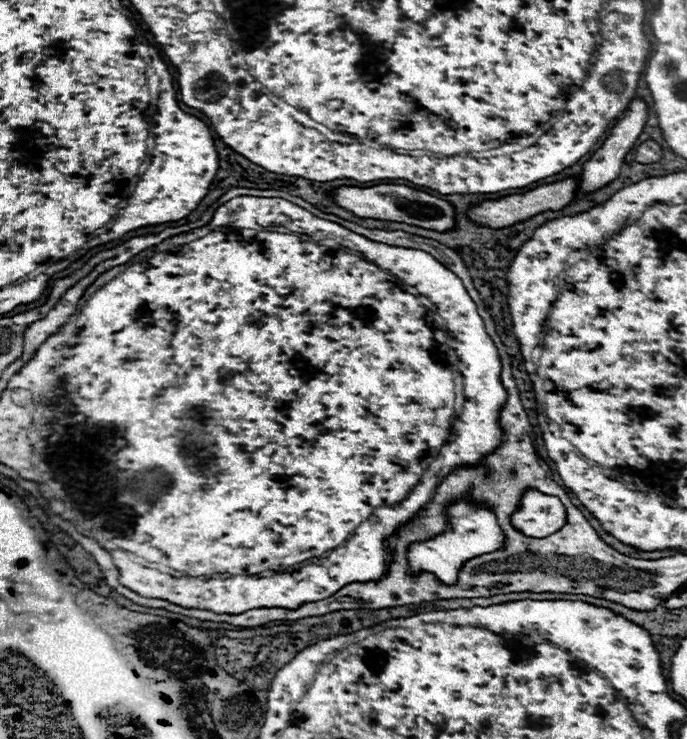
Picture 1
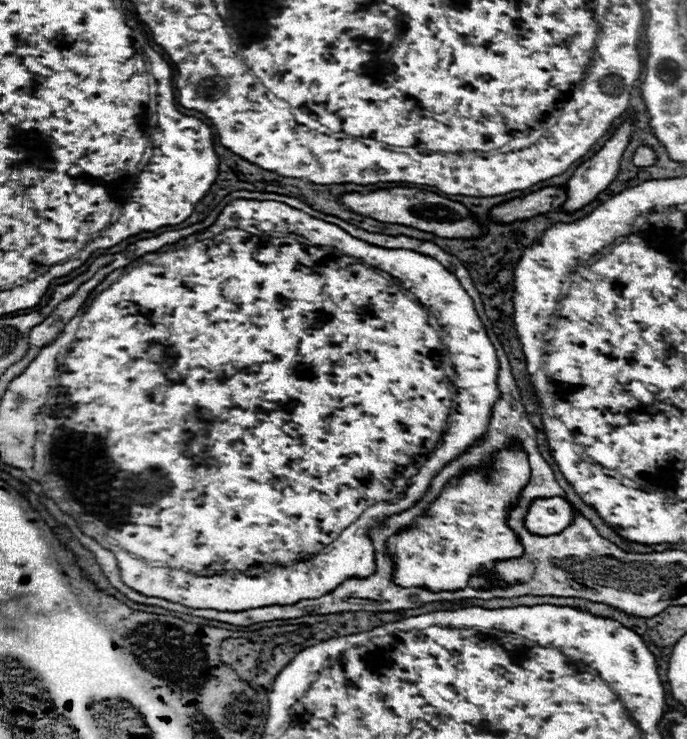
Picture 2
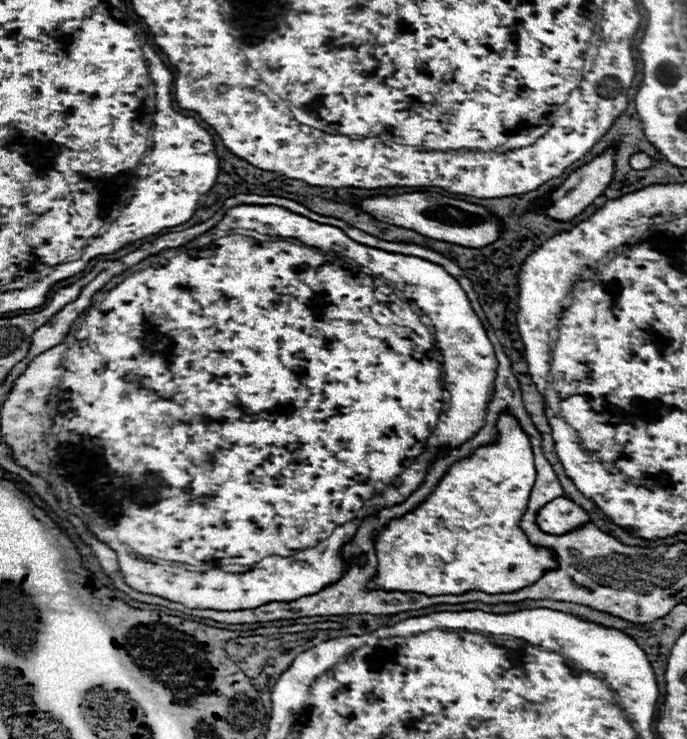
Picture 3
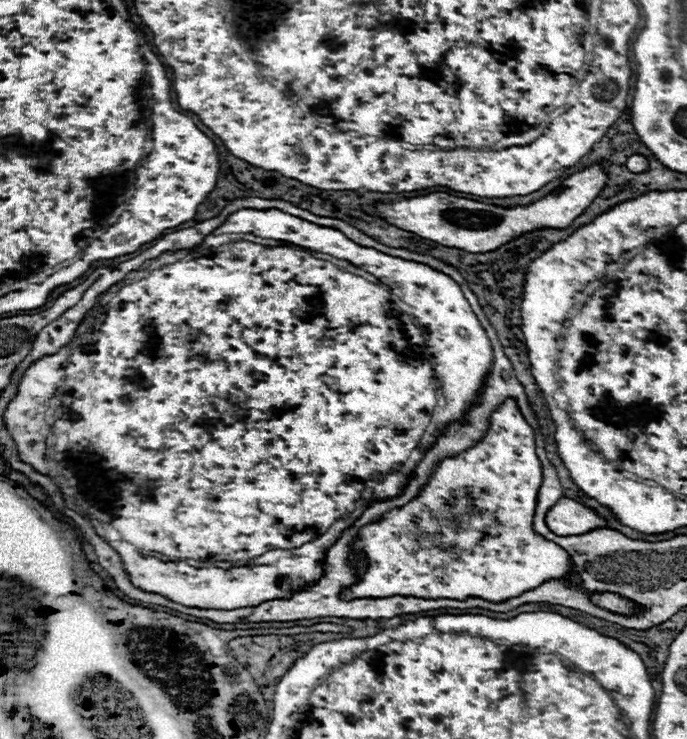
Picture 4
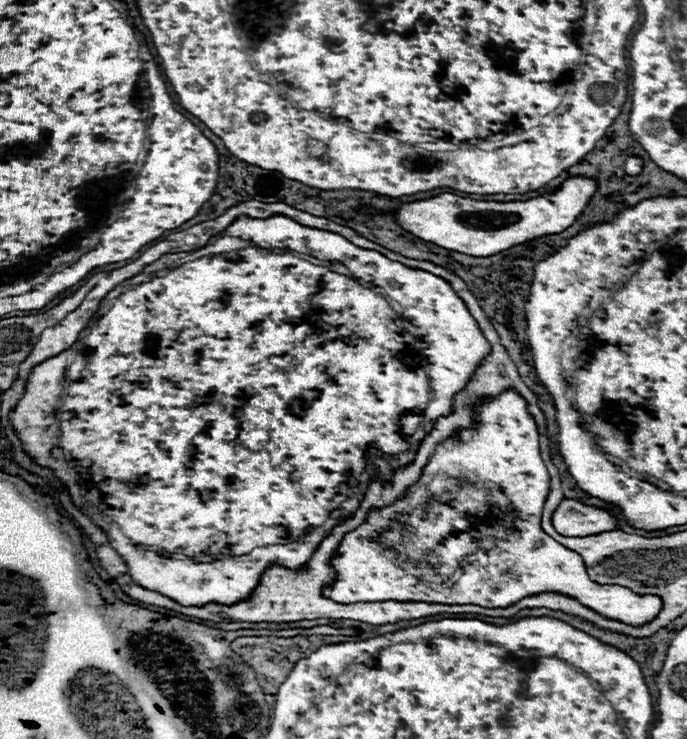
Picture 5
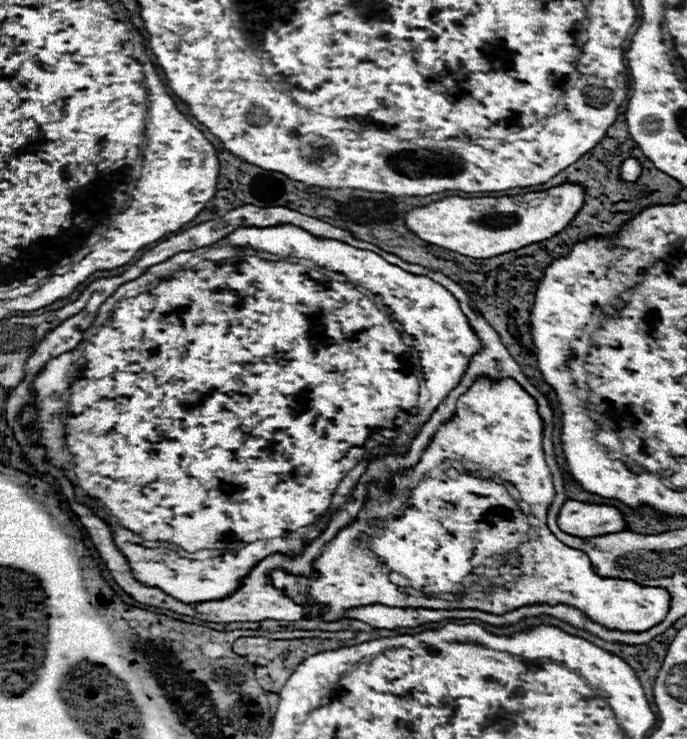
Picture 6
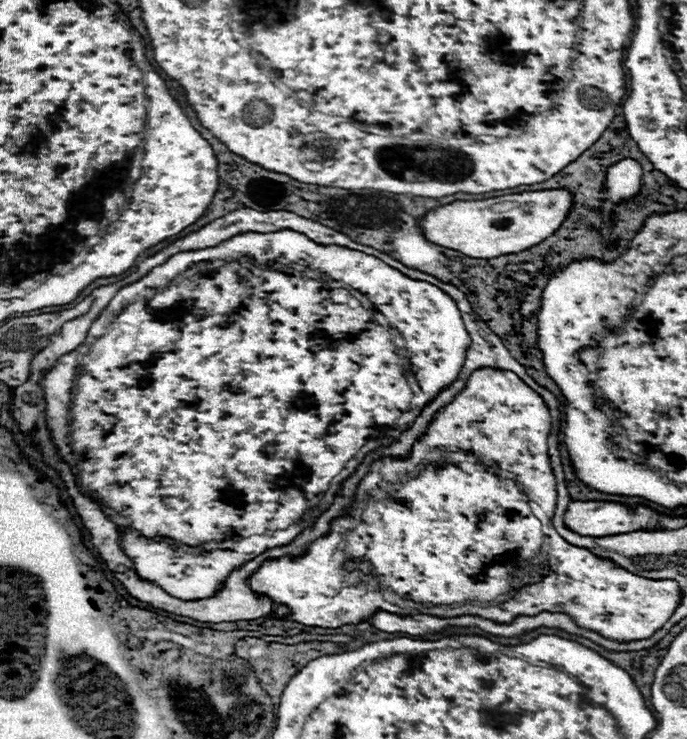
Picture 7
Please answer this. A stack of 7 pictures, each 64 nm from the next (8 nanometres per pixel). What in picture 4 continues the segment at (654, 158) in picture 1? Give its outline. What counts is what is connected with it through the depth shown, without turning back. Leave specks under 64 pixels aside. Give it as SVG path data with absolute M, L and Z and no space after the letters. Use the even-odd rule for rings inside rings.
M634 154L634 156L630 156L628 158L628 162L626 162L626 168L630 170L630 172L644 172L644 170L648 170L648 158L644 158L644 156L640 156L640 154Z

